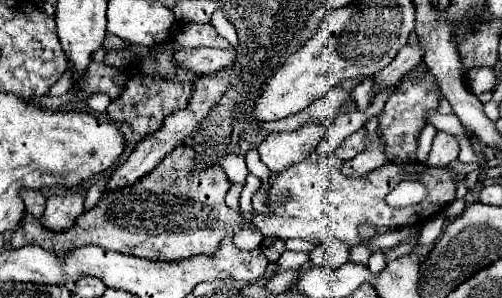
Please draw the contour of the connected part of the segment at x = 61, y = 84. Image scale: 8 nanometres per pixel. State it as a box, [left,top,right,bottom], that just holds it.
[50,59,72,96]

